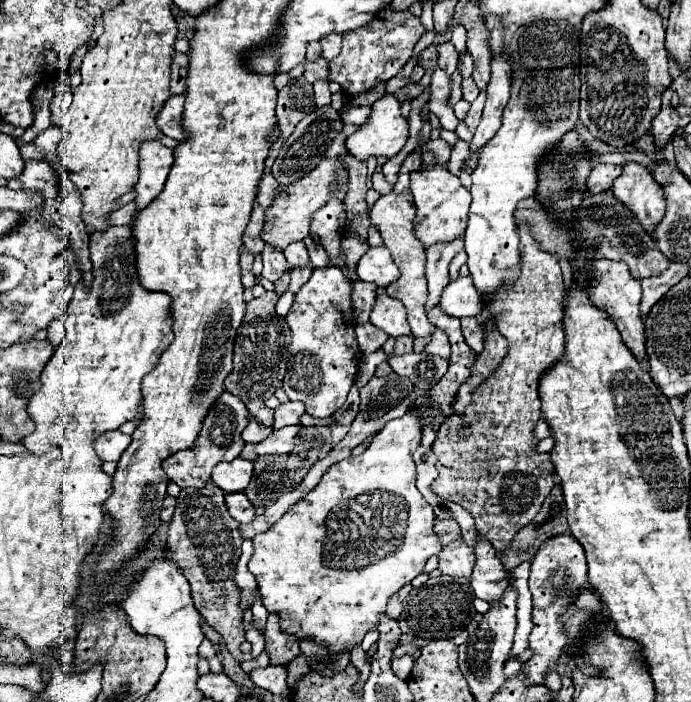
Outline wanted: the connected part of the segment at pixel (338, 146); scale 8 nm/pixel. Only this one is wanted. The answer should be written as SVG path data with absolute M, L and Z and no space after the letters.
M337 135L335 139L333 139L333 143L329 145L329 149L325 151L325 157L331 157L331 159L335 159L335 157L343 157L347 151L345 151L345 135Z

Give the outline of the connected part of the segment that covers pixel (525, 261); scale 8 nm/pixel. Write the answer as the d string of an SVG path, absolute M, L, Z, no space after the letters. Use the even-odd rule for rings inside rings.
M527 225L519 227L519 237L521 237L521 245L519 245L519 247L521 247L521 279L515 283L513 289L505 289L505 291L501 289L501 291L497 293L497 299L491 303L491 313L495 315L497 329L499 329L499 333L507 339L509 355L503 359L503 363L499 365L499 369L495 371L495 375L489 377L489 379L483 383L483 387L479 387L479 389L473 393L473 403L467 407L467 413L465 413L463 417L451 415L451 417L447 419L447 423L445 423L441 429L437 429L437 439L435 439L435 443L433 443L433 453L437 455L437 471L439 471L439 477L437 477L437 481L433 483L435 493L437 493L439 497L443 497L443 499L455 501L455 503L459 503L461 507L465 507L465 509L473 515L479 535L487 537L487 539L491 541L491 545L497 549L497 553L501 553L503 547L511 543L511 539L515 537L515 533L517 533L521 527L525 527L527 523L531 523L531 519L539 513L539 507L543 505L545 497L551 493L551 489L553 489L553 485L555 485L555 483L553 483L555 469L553 469L553 463L551 463L551 455L549 455L549 453L537 453L537 451L535 451L533 429L535 429L537 421L541 419L541 399L539 399L539 391L537 391L539 379L541 379L541 375L543 375L553 363L557 363L557 361L561 359L561 355L563 355L563 351L565 351L565 333L563 333L563 297L565 297L565 285L563 285L563 279L561 279L559 261L557 261L557 257L553 257L553 255L541 251L539 243L531 237Z

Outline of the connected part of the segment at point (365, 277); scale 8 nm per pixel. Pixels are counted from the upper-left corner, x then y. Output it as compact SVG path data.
M371 247L359 261L357 275L361 281L369 281L375 283L379 289L385 289L395 283L395 279L399 279L399 269L391 259L387 247Z

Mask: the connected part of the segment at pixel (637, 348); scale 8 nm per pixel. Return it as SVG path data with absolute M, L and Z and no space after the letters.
M595 259L591 263L591 267L593 267L593 277L589 281L585 281L583 275L577 275L575 281L579 283L581 289L585 289L589 293L589 299L595 303L595 307L599 307L611 315L611 319L617 325L617 329L623 337L623 343L629 347L629 351L641 361L647 359L647 355L645 355L645 327L643 327L643 319L641 319L641 309L639 309L641 283L631 277L629 267L623 261Z

